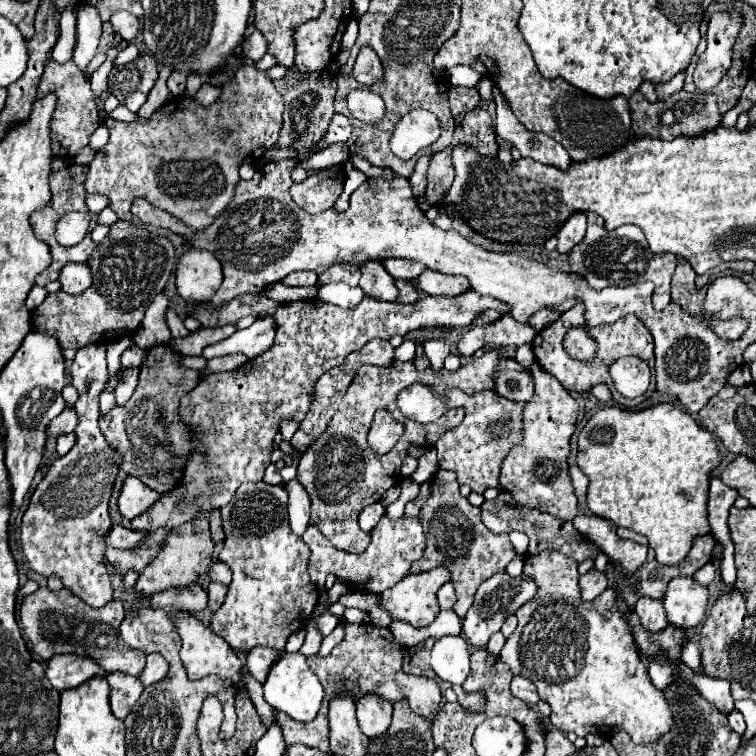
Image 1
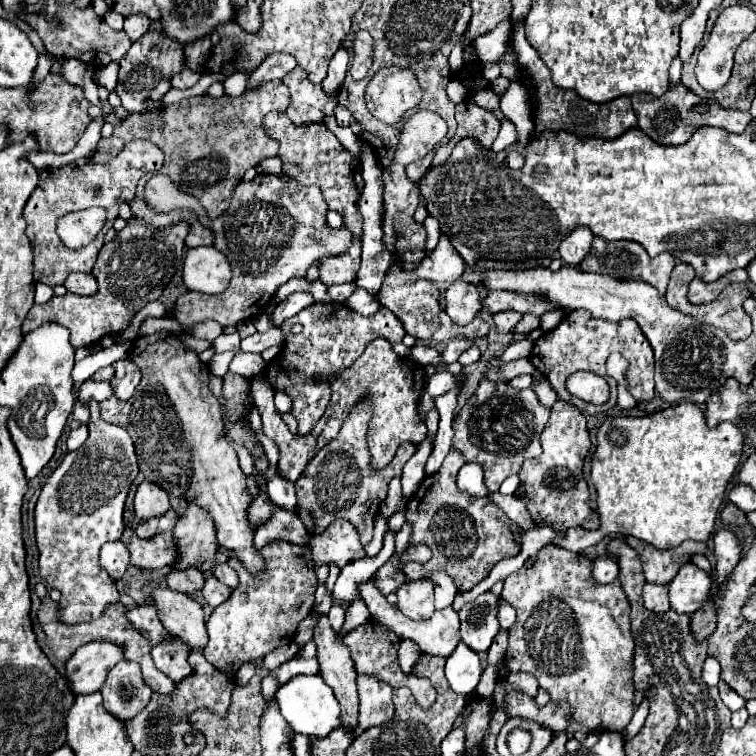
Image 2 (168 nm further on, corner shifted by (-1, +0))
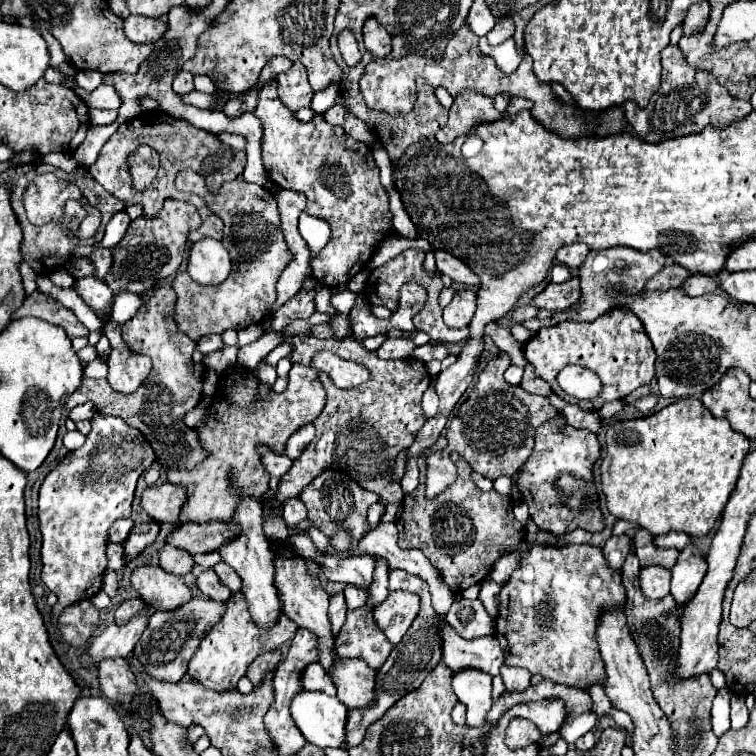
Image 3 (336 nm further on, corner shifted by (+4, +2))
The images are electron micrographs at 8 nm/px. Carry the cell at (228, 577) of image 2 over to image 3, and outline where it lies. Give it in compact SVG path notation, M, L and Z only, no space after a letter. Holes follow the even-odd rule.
M219 562L213 570L219 574L219 578L223 580L223 584L231 588L231 592L233 592L233 594L241 590L241 578L237 576L237 572L235 572L231 566L227 566L225 562Z

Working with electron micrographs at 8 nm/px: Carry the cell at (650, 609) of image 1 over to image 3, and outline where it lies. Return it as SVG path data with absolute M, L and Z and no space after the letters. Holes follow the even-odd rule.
M647 566L641 570L641 590L647 598L663 598L669 594L669 580L671 580L671 572L663 570L663 566Z

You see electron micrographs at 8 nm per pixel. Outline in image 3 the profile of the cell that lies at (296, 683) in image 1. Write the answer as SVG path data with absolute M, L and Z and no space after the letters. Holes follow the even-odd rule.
M305 690L293 698L291 716L307 742L319 748L345 748L347 706L339 698Z

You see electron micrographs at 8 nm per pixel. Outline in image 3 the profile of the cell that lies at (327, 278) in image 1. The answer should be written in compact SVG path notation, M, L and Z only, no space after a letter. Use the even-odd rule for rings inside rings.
M271 78L269 82L263 82L259 88L259 104L255 114L263 120L263 164L267 168L269 178L283 190L295 190L305 194L307 206L305 212L309 216L323 218L331 226L331 238L327 246L313 258L313 278L327 286L327 288L341 288L353 278L357 272L361 272L371 256L377 250L377 244L387 238L393 232L393 214L389 210L389 194L379 182L379 168L371 156L371 148L363 142L353 140L341 126L331 126L325 122L321 114L317 114L311 122L303 124L293 118L291 110L283 106L283 102L277 96L277 80Z

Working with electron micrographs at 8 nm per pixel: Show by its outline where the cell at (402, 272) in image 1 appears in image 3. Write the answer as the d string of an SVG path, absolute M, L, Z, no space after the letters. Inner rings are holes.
M435 250L435 264L439 272L447 270L447 276L453 278L453 282L457 284L465 284L465 286L479 286L479 276L459 258L455 258L453 254L445 252L445 258L441 258L443 262L439 262L439 250Z

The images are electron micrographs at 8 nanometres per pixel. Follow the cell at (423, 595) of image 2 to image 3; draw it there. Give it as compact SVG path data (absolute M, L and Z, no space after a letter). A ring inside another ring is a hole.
M389 592L387 600L373 608L375 624L385 632L387 640L395 646L401 642L411 622L419 612L419 596L407 592Z

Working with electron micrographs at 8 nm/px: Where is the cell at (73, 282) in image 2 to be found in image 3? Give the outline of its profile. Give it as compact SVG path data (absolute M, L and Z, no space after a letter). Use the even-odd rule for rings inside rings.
M81 278L75 284L77 294L83 298L83 302L99 316L101 322L107 322L113 312L113 290L105 284L99 282L97 278Z

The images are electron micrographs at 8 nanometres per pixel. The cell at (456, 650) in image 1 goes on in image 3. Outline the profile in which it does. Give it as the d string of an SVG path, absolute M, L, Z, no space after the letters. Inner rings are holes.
M461 670L453 676L453 690L461 704L467 706L467 724L479 726L485 722L493 704L491 676L481 670Z

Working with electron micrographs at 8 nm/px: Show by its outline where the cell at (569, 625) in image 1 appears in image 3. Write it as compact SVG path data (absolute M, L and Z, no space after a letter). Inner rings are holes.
M583 544L583 546L533 546L521 560L519 560L519 568L511 574L509 582L503 584L501 594L499 594L499 614L495 618L495 636L499 638L503 650L505 650L505 664L507 666L519 666L519 668L527 668L531 674L541 674L543 678L549 678L553 682L561 682L567 686L579 686L585 688L591 682L603 682L605 674L603 674L603 660L599 658L599 648L595 642L595 622L599 620L599 614L603 614L605 608L615 608L615 606L623 606L625 602L625 590L621 584L621 574L617 570L611 570L601 554L601 548Z

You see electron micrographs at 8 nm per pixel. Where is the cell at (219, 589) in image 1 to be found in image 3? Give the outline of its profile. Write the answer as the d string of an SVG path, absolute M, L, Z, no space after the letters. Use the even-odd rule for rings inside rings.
M203 570L197 576L197 588L203 592L203 596L227 602L231 596L231 590L221 582L221 578L213 570Z

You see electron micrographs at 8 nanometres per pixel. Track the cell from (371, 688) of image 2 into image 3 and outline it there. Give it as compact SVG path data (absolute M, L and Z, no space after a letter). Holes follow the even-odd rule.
M337 658L329 672L337 686L337 698L347 708L369 706L375 698L375 670L361 658Z

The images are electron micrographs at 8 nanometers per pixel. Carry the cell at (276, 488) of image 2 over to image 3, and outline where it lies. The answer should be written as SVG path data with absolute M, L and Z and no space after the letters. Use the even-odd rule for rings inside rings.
M299 498L285 502L283 506L283 520L287 522L287 526L293 526L297 522L301 522L303 518L307 518L307 508L303 506L303 502Z

